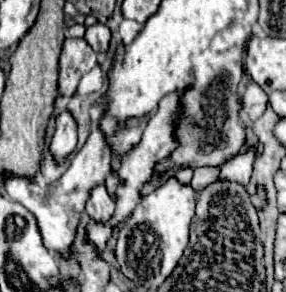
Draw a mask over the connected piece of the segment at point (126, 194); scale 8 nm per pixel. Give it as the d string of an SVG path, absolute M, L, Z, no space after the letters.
M174 92L170 96L164 96L160 100L160 108L158 112L150 118L144 134L142 134L142 140L138 146L134 146L126 156L122 156L122 162L120 162L120 168L118 168L118 176L122 178L122 186L118 186L116 194L118 194L118 202L116 202L116 212L112 216L112 220L108 224L98 224L98 222L92 222L88 226L88 238L100 248L100 252L106 248L106 242L108 238L112 236L112 228L118 226L122 220L126 220L132 210L136 208L136 204L140 202L140 190L150 182L152 178L152 172L154 172L154 164L160 162L162 158L166 158L178 144L176 144L176 138L174 138L174 118L178 114L178 98L180 98L180 92Z

